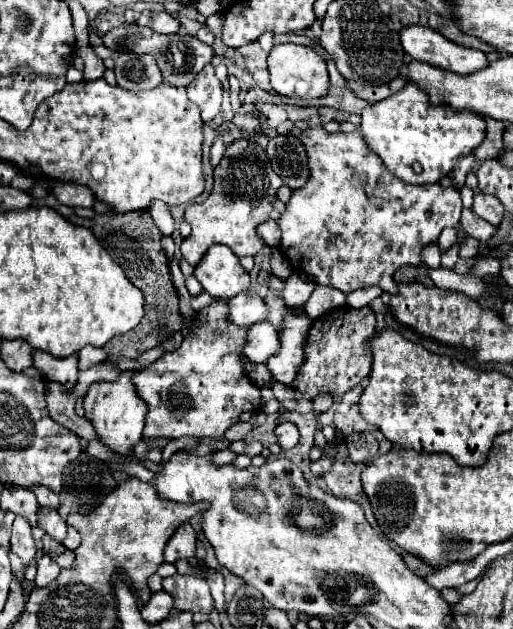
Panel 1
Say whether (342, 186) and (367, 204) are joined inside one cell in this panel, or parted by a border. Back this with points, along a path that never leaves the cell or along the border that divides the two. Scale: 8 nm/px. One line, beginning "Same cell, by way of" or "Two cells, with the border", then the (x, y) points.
Same cell, by way of (355, 194)

